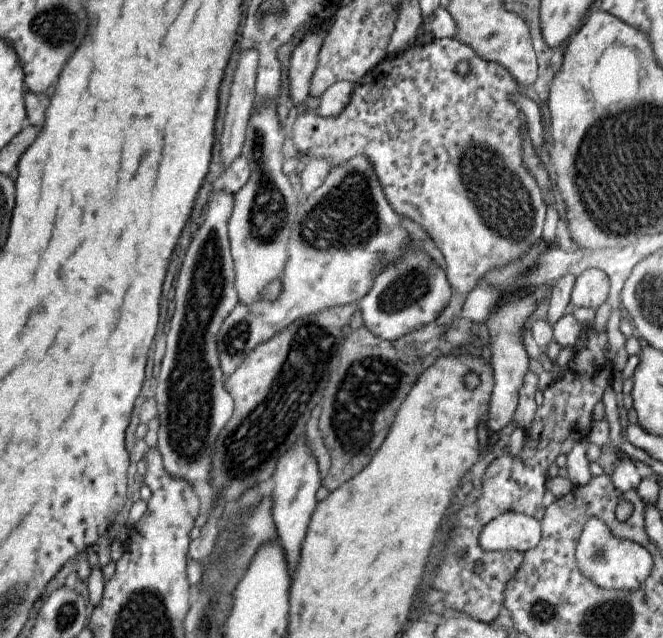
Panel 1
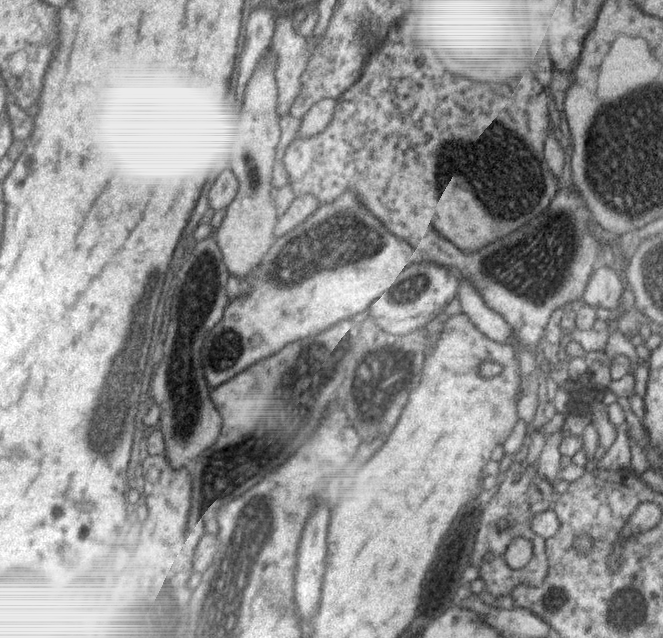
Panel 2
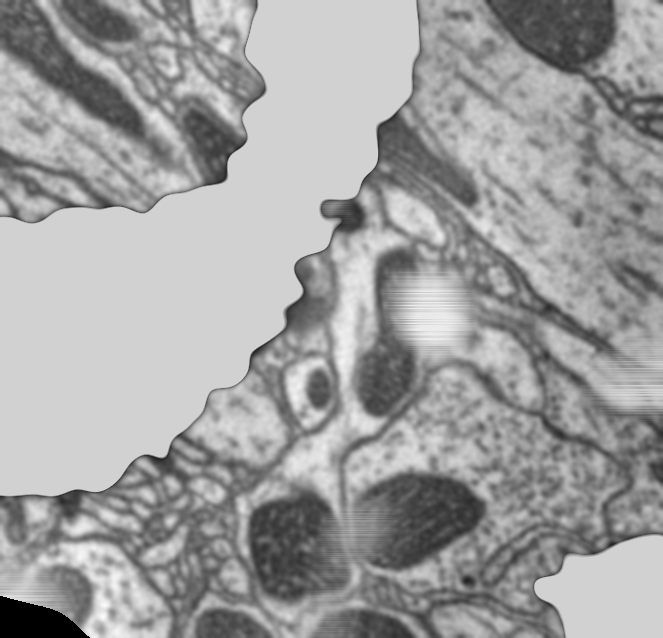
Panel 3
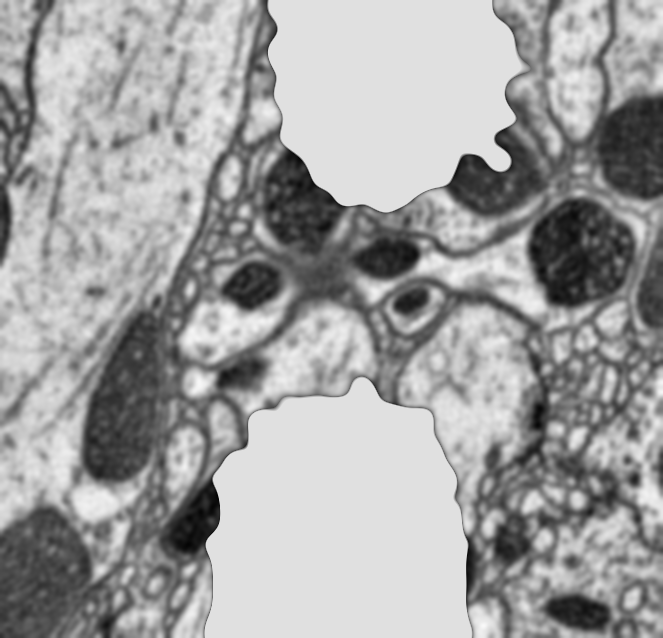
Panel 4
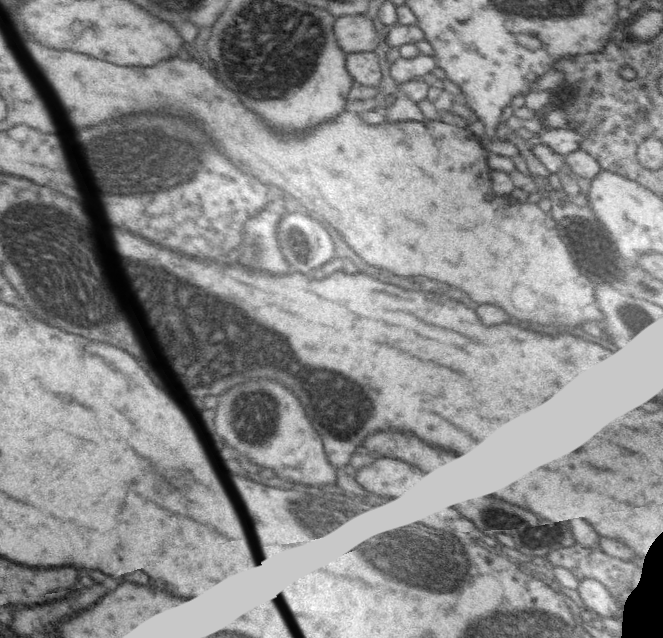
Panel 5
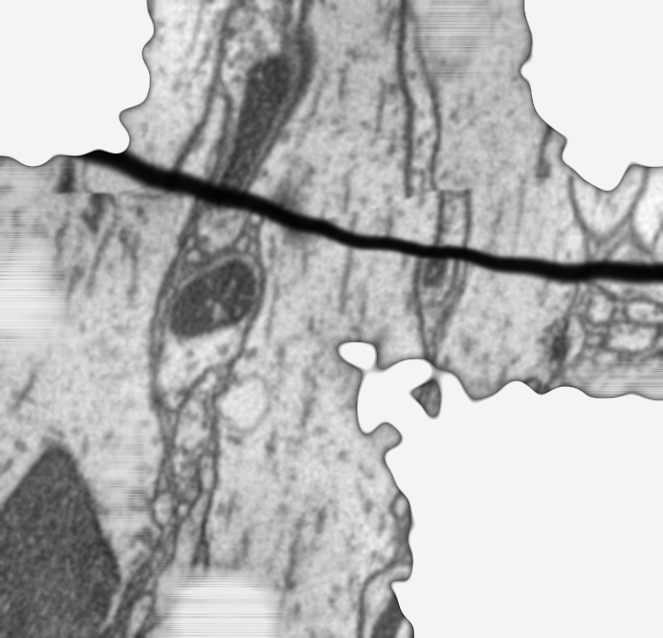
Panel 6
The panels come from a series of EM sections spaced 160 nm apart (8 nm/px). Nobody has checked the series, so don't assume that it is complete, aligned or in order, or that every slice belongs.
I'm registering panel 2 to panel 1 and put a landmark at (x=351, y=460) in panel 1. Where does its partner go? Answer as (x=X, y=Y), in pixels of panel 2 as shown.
(x=359, y=448)

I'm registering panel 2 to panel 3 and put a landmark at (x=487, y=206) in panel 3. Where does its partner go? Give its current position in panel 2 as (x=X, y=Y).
(x=159, y=231)

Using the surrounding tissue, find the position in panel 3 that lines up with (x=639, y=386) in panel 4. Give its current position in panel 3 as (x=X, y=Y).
(x=151, y=577)

